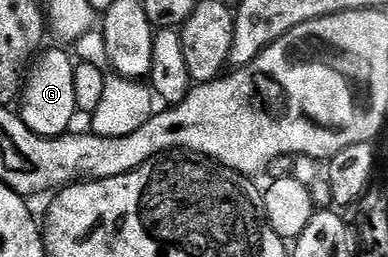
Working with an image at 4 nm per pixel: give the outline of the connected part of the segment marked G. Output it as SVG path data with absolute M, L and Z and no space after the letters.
M54 46L48 51L41 51L33 61L25 87L20 98L20 115L23 122L36 135L43 138L56 138L71 129L71 122L77 115L76 101L74 100L75 61L65 49Z

